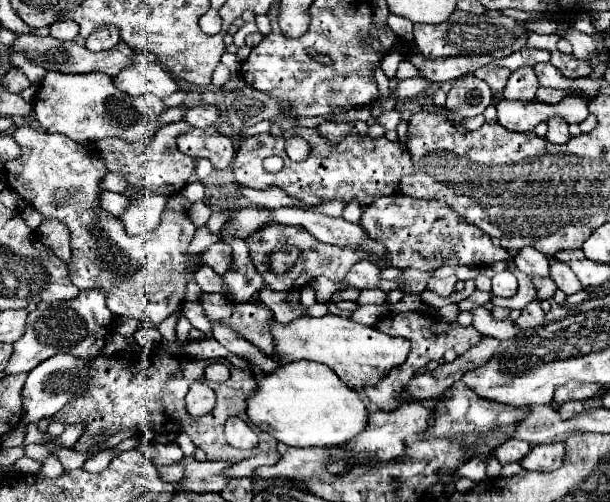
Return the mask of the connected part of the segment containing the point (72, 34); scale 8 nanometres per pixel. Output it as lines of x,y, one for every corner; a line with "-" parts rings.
57,21
57,23
53,23
53,25
49,27
49,31
51,31
51,33
49,33
51,37
65,41
65,39
75,39
77,33
79,33
79,27
77,27
77,23
73,23
73,21

